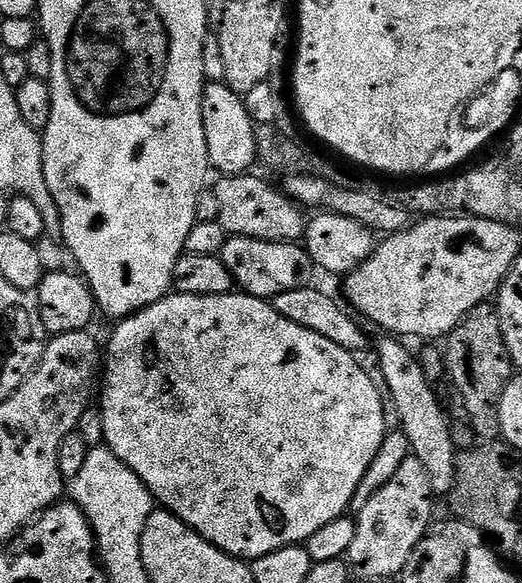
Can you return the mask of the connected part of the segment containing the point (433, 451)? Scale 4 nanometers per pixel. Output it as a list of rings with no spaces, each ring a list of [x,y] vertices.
[[[384,336],[379,345],[379,359],[377,365],[384,372],[388,384],[388,397],[397,405],[400,416],[399,429],[407,436],[411,444],[410,452],[421,463],[425,463],[425,471],[429,471],[429,481],[436,495],[450,494],[455,485],[455,437],[451,434],[451,421],[423,370],[423,365],[406,349],[402,340],[394,336]]]

